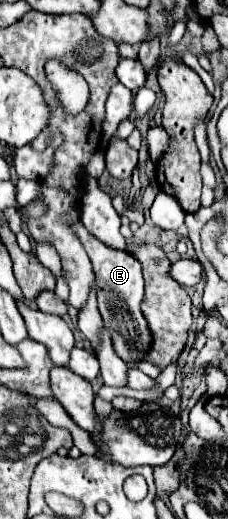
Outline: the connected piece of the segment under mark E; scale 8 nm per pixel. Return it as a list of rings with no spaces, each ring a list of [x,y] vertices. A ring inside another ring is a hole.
[[[63,216],[61,220],[69,224],[77,236],[81,236],[81,244],[93,264],[97,304],[99,304],[103,324],[107,326],[107,330],[111,330],[111,342],[115,354],[127,364],[141,362],[147,356],[147,350],[151,348],[151,330],[147,330],[147,320],[143,318],[141,312],[145,290],[143,290],[143,274],[141,274],[139,260],[135,260],[125,250],[113,250],[105,246],[103,242],[93,238],[81,222],[71,222],[67,216]]]

